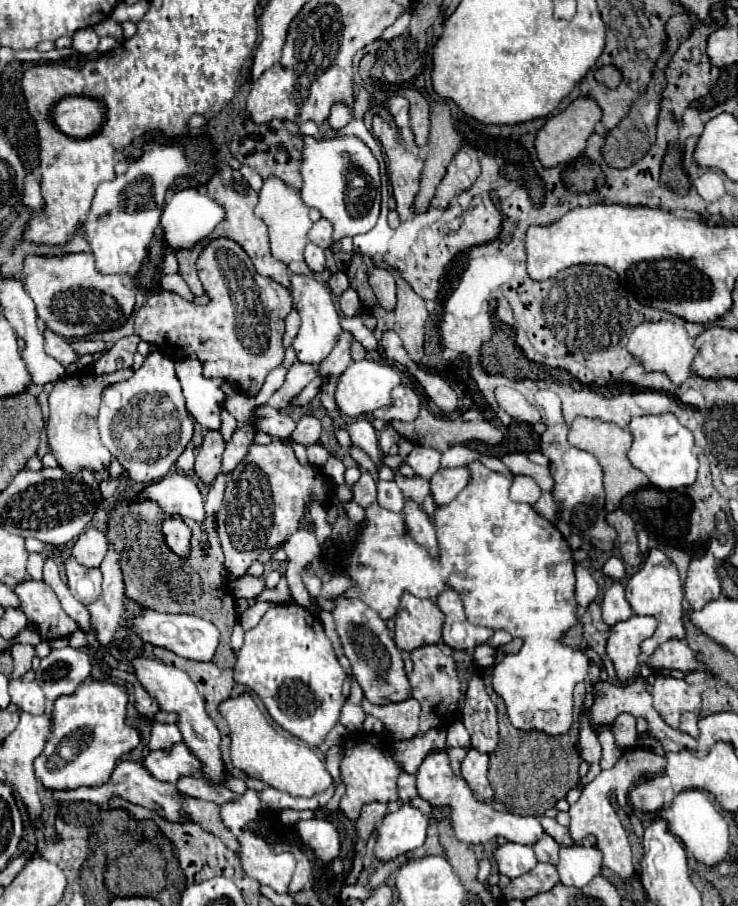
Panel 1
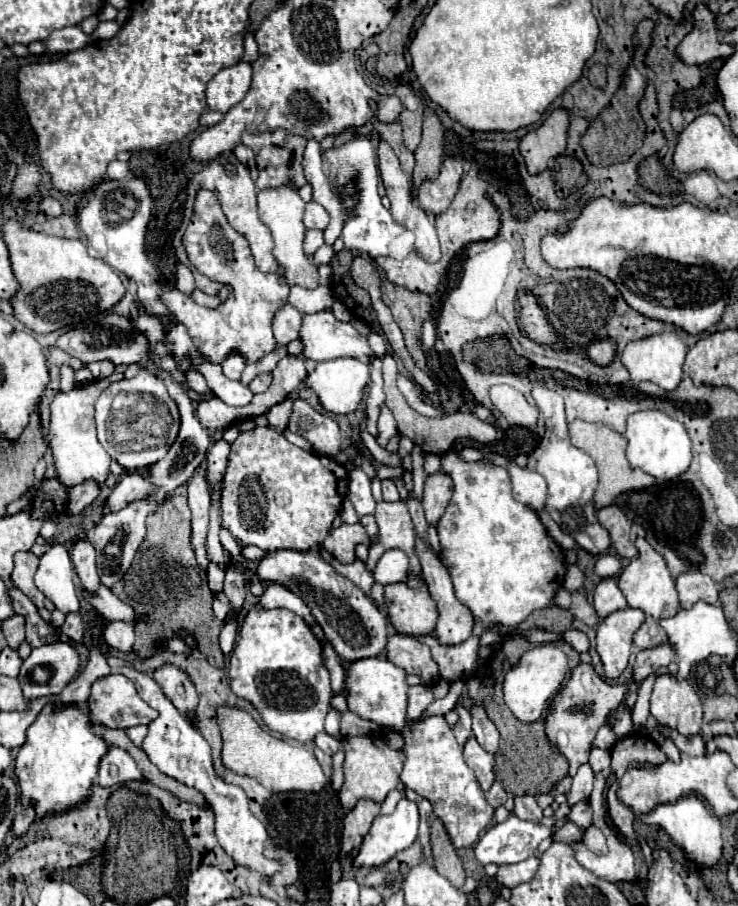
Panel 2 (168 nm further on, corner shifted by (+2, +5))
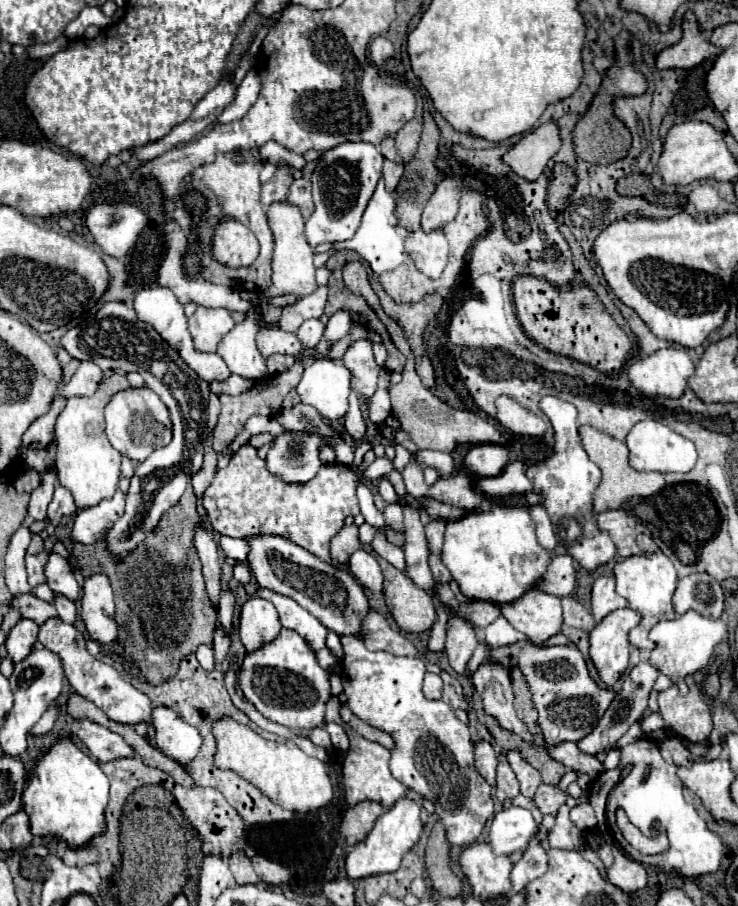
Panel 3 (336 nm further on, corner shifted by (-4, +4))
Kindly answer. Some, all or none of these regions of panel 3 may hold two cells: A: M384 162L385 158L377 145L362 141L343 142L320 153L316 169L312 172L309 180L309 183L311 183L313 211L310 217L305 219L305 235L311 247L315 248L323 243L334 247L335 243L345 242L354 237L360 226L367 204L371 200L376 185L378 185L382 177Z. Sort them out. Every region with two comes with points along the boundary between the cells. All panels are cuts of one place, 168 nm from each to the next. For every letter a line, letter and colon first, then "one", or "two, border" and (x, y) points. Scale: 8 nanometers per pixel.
A: one

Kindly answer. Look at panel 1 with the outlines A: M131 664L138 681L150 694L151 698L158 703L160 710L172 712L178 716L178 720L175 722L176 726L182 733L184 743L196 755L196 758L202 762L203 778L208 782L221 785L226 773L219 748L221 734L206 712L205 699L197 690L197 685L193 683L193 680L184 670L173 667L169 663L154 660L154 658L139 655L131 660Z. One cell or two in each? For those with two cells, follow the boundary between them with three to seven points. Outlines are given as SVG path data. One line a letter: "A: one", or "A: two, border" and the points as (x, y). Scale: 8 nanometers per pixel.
A: one

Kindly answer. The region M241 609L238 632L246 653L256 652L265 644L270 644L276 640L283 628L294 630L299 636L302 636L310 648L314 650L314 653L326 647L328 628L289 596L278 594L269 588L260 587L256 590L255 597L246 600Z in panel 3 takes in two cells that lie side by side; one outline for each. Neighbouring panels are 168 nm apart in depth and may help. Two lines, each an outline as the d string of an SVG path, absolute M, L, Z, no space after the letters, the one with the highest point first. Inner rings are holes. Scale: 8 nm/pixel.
M261 587L256 590L255 597L272 602L277 608L281 626L294 630L299 636L302 636L310 648L314 650L314 653L326 647L328 628L316 616L295 602L293 598Z
M251 597L241 609L238 632L246 653L256 652L278 638L283 627L272 602Z

